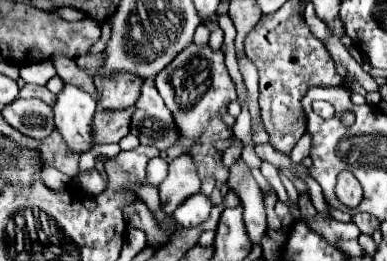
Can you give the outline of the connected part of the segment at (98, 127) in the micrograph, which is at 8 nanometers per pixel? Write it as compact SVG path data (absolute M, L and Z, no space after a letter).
M135 107L123 111L97 111L93 121L93 135L97 143L119 143L121 137L129 133L131 115Z

